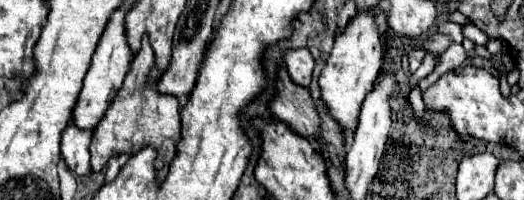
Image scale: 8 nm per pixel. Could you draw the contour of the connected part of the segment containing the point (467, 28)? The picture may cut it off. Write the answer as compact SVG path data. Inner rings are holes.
M463 25L463 34L478 45L485 45L489 41L489 37L474 25Z

